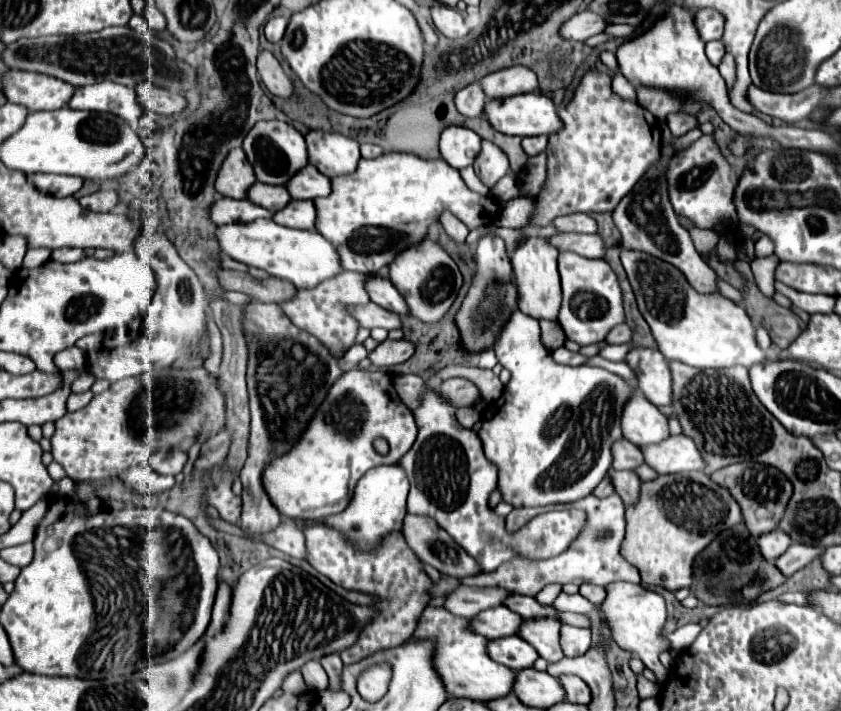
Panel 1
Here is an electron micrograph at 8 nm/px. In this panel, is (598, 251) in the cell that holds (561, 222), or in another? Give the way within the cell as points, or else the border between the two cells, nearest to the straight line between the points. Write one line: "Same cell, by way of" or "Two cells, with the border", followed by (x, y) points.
Two cells, with the border (559, 233), (597, 233)

